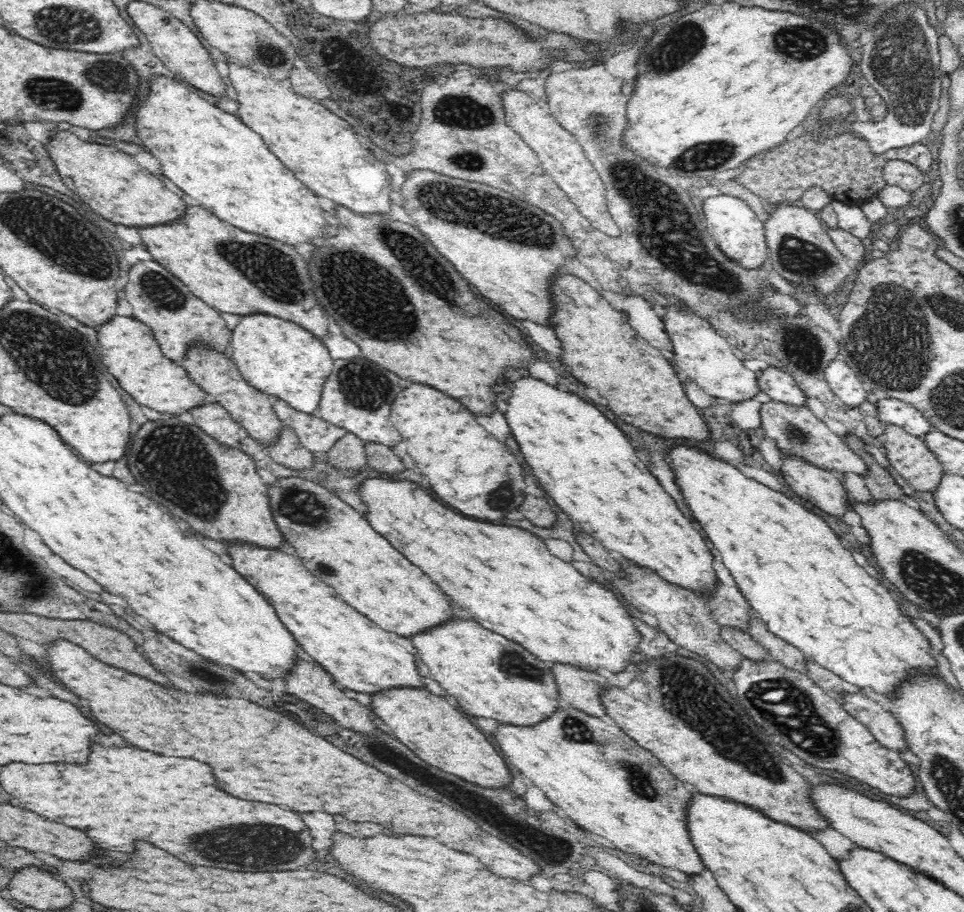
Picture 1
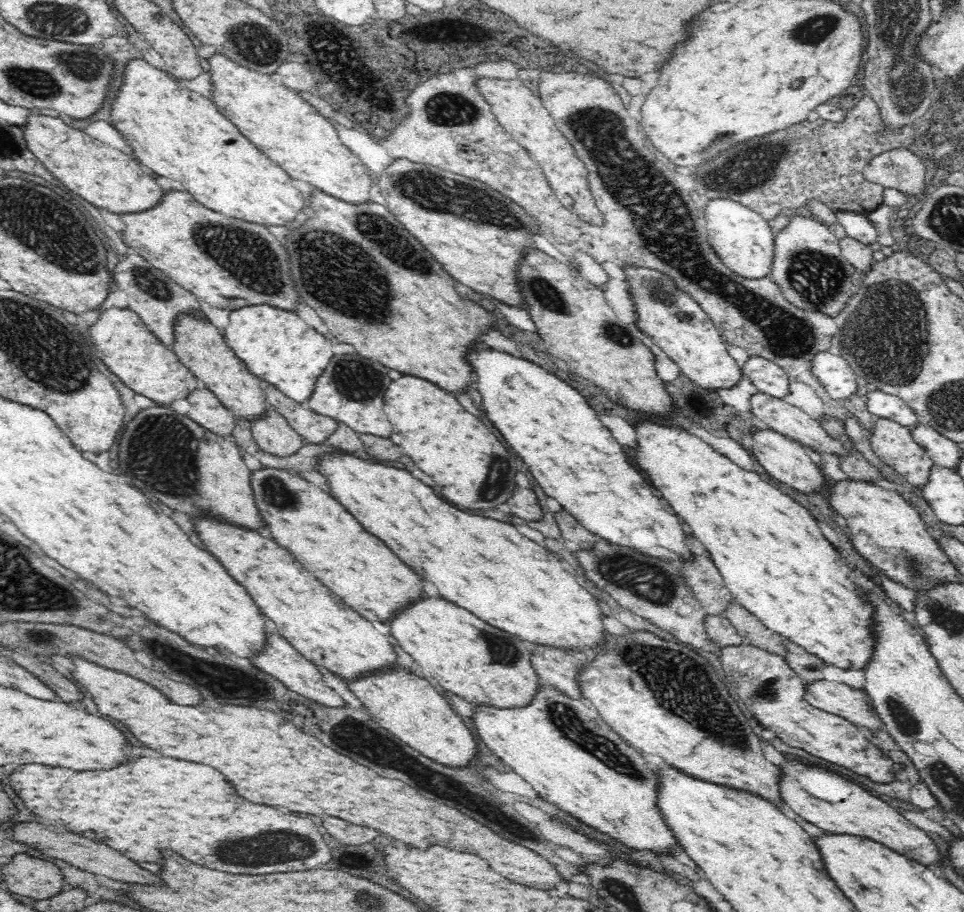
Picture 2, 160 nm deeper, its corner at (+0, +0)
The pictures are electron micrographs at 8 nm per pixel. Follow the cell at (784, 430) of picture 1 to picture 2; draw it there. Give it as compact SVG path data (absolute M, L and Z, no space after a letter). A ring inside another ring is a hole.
M762 392L754 394L750 402L752 403L754 416L762 420L766 424L766 428L775 432L775 434L785 436L785 438L802 444L802 446L806 446L810 450L816 450L816 452L832 454L832 456L838 456L839 458L850 456L850 449L844 447L840 441L830 437L828 432L820 426L820 422L817 422L817 420L808 416L808 414L804 414L802 409L786 403L783 399L774 398Z

